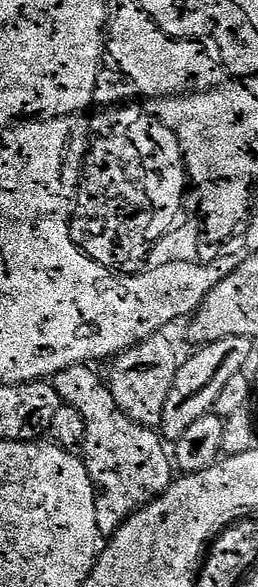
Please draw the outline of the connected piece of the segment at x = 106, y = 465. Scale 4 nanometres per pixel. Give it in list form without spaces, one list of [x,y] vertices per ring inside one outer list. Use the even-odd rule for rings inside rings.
[[[92,374],[84,390],[78,391],[70,402],[84,418],[82,457],[99,491],[96,495],[98,528],[101,535],[111,536],[131,514],[161,498],[172,486],[174,462],[164,438],[155,429],[139,426],[127,418],[116,407],[111,393],[105,390],[105,383],[103,386],[99,376]]]

